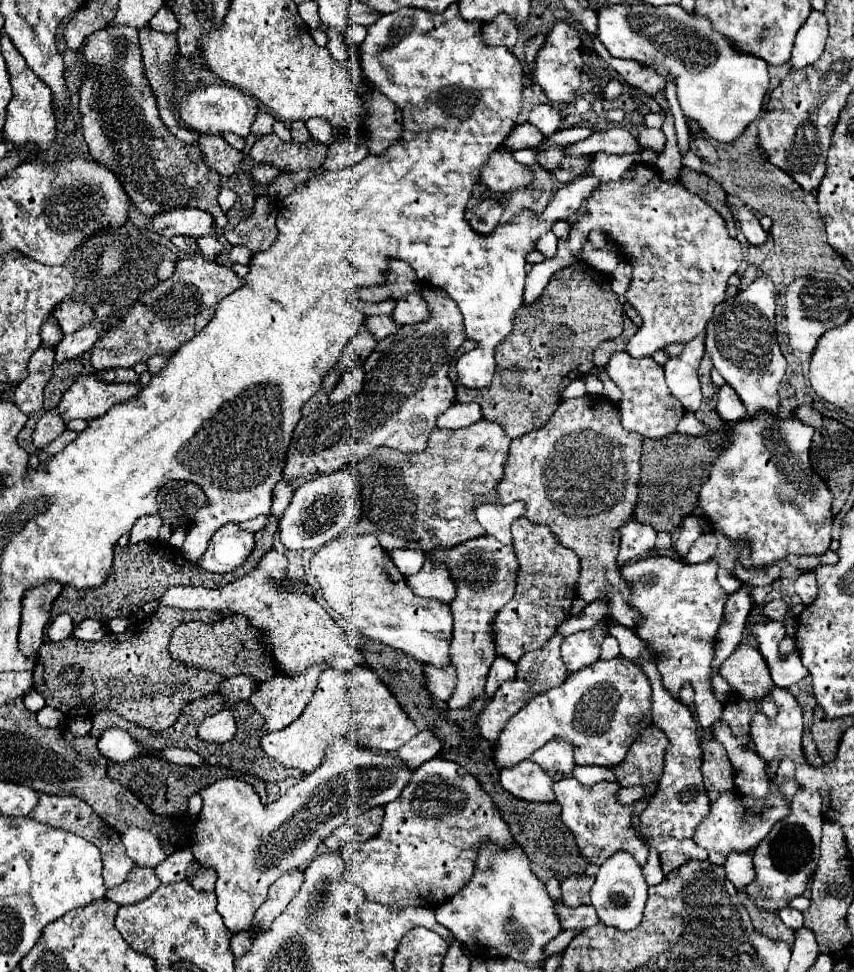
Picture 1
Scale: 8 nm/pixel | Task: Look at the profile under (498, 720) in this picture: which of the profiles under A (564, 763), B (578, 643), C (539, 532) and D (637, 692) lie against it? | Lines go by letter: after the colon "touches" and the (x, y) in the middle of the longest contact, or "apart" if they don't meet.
A: apart
B: touches (560, 656)
C: touches (534, 650)
D: touches (527, 703)

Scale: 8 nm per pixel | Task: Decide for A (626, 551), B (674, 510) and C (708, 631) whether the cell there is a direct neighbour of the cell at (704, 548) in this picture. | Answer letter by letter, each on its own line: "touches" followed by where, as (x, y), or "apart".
A: apart
B: apart
C: touches (695, 563)

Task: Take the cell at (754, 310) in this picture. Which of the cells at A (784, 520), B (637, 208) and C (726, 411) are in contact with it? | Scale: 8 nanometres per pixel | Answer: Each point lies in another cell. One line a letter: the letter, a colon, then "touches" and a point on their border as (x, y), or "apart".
A: touches (763, 411)
B: touches (712, 314)
C: touches (739, 398)

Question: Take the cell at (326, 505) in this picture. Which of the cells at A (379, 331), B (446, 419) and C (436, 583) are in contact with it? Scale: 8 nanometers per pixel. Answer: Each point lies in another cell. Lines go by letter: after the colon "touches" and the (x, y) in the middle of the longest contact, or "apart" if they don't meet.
A: apart
B: apart
C: apart

